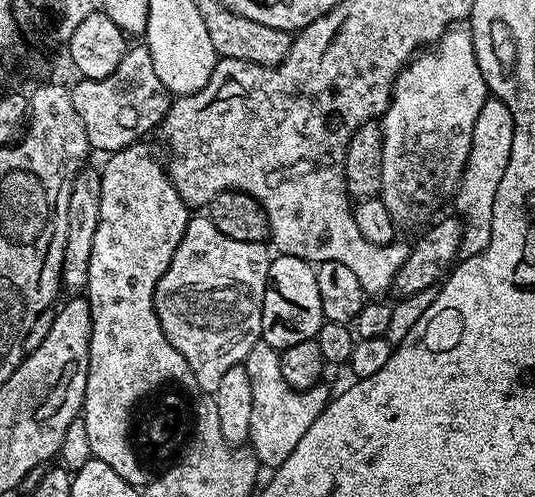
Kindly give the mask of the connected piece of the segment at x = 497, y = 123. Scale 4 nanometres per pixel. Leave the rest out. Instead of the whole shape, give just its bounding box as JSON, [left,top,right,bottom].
[455,99,515,257]

